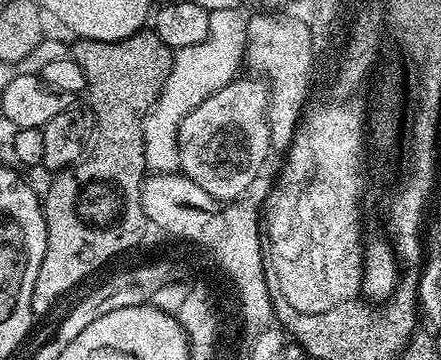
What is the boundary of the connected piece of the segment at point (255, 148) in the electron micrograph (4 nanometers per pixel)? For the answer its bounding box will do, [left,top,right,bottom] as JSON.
[179,75,272,203]

